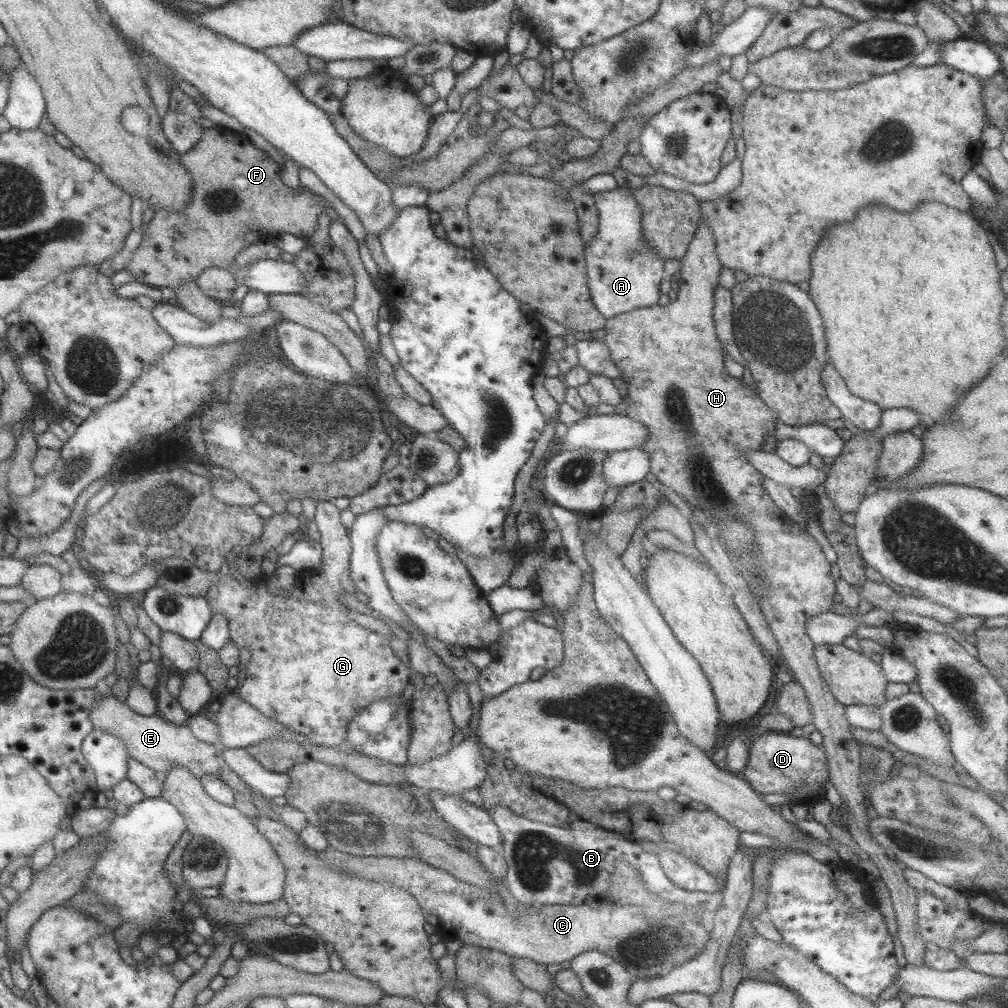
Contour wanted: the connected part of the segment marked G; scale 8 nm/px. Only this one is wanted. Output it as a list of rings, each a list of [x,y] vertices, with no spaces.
[[[317,501],[316,509],[314,510],[314,521],[319,531],[319,544],[321,545],[321,560],[319,560],[319,566],[315,566],[312,569],[302,569],[296,576],[296,582],[293,584],[293,588],[287,592],[287,594],[281,594],[281,596],[275,596],[275,594],[269,594],[259,585],[255,586],[253,580],[249,579],[249,583],[253,583],[253,590],[247,590],[241,580],[236,580],[229,573],[222,573],[222,569],[216,571],[217,581],[215,584],[211,584],[203,594],[207,606],[211,609],[211,616],[215,613],[223,613],[227,617],[227,627],[229,627],[229,639],[235,643],[235,646],[240,649],[242,647],[247,648],[250,651],[250,660],[246,663],[244,669],[245,680],[238,685],[236,689],[237,696],[240,697],[245,703],[249,704],[255,711],[263,714],[267,719],[271,718],[275,720],[281,727],[287,728],[290,732],[299,734],[311,743],[315,745],[322,745],[323,747],[335,747],[343,742],[346,733],[346,725],[351,718],[356,716],[356,713],[371,703],[394,694],[406,693],[409,687],[409,672],[405,663],[394,653],[392,650],[389,639],[377,632],[371,632],[359,624],[355,624],[351,618],[349,618],[349,612],[347,608],[339,602],[339,593],[351,593],[357,591],[353,580],[351,580],[351,574],[349,574],[349,559],[351,554],[350,548],[350,536],[347,536],[347,530],[341,525],[339,521],[339,511],[332,501]]]

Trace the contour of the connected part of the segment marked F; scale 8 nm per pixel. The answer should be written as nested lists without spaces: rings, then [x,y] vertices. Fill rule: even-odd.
[[[212,127],[203,128],[201,132],[201,138],[191,146],[191,148],[180,155],[181,165],[187,169],[187,173],[191,175],[191,201],[188,201],[188,205],[183,211],[179,213],[173,213],[170,211],[165,211],[164,209],[158,209],[152,212],[154,216],[150,221],[150,224],[141,226],[142,228],[142,238],[141,243],[137,246],[135,252],[129,260],[129,264],[123,270],[129,271],[131,275],[135,278],[135,281],[143,283],[152,288],[163,288],[167,287],[175,290],[178,284],[183,282],[196,281],[199,274],[205,269],[210,267],[217,267],[221,269],[229,269],[234,265],[235,256],[239,251],[244,250],[246,247],[253,243],[263,243],[271,242],[277,233],[288,233],[300,239],[306,240],[309,238],[313,231],[317,227],[317,217],[319,214],[324,212],[324,206],[318,202],[317,195],[313,191],[309,190],[307,187],[301,186],[299,184],[297,187],[289,187],[281,181],[282,167],[271,157],[269,157],[265,152],[255,147],[250,143],[244,142],[244,138],[241,135],[235,134],[233,131],[226,128]]]

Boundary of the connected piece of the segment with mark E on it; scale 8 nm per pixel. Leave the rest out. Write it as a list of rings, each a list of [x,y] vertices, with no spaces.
[[[110,694],[100,697],[90,713],[90,720],[93,729],[103,730],[119,739],[133,761],[152,768],[155,772],[165,773],[173,767],[183,767],[197,779],[202,774],[211,774],[221,778],[232,791],[247,795],[247,785],[224,762],[222,750],[218,746],[197,740],[186,725],[176,726],[166,722],[158,714],[140,716]]]

